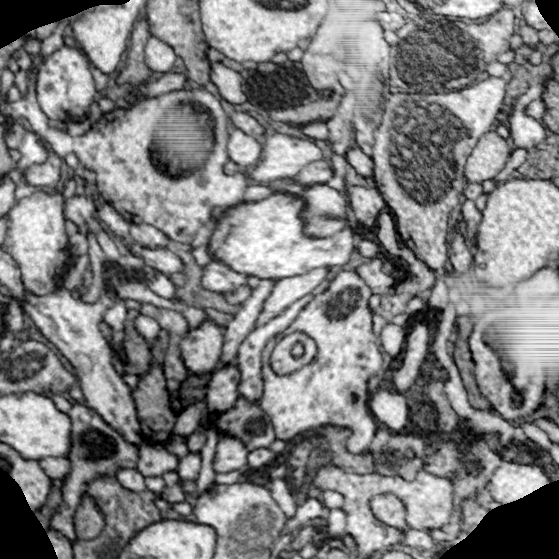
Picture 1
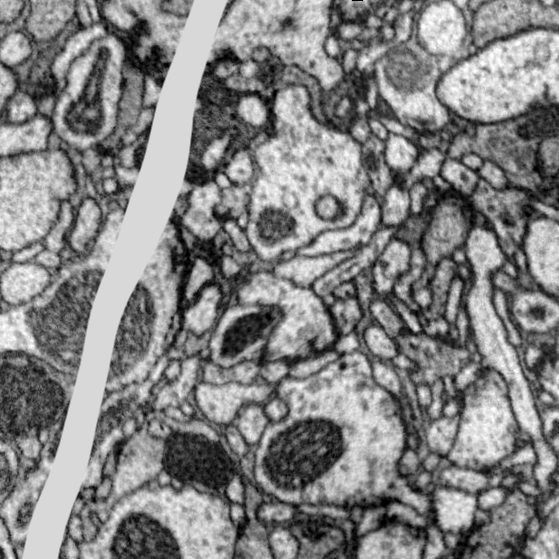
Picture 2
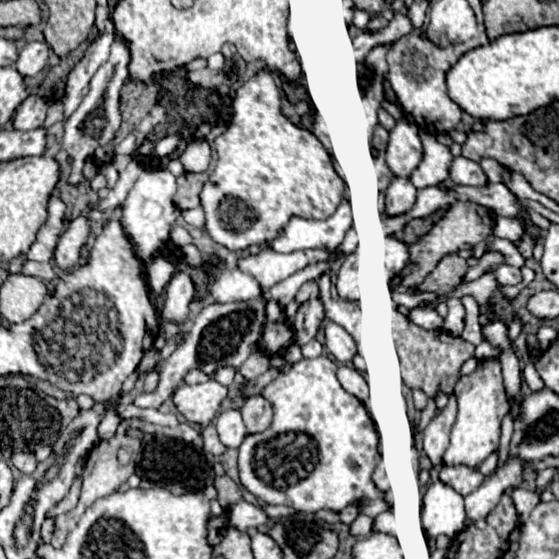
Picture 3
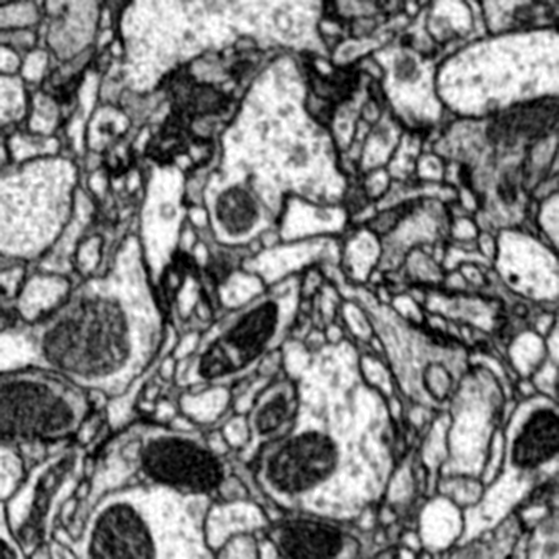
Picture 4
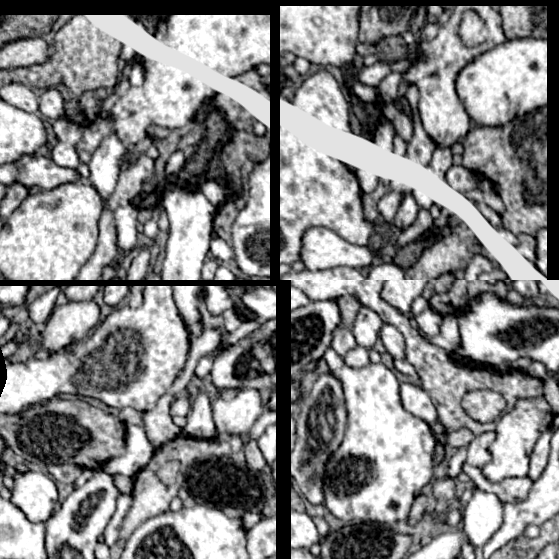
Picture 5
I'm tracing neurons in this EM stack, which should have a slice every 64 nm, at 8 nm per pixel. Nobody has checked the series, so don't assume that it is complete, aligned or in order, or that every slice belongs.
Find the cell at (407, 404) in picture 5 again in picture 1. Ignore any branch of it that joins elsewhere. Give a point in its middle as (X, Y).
(148, 236)

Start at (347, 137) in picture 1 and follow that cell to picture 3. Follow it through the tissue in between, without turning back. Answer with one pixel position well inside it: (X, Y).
(222, 335)

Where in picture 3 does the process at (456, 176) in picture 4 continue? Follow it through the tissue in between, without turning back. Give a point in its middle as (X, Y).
(493, 170)

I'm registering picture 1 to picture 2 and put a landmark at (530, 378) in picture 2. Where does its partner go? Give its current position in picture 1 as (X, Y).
(12, 302)

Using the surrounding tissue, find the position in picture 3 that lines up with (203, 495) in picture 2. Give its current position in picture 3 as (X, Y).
(178, 496)

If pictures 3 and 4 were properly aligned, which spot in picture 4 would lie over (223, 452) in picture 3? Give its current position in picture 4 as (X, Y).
(230, 453)

